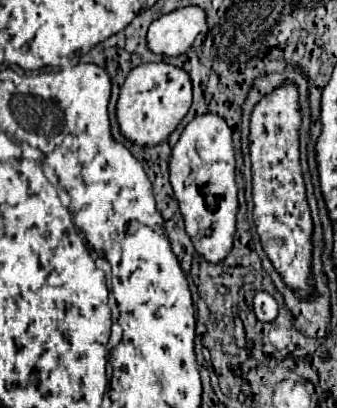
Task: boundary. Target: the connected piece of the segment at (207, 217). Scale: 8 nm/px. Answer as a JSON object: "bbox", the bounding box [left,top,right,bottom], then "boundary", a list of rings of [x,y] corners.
{"bbox":[170,115,238,263],"boundary":[[[196,115],[182,131],[170,157],[170,181],[180,203],[186,233],[194,249],[208,261],[220,263],[232,249],[234,223],[238,211],[234,181],[234,147],[232,131],[220,115]]]}

